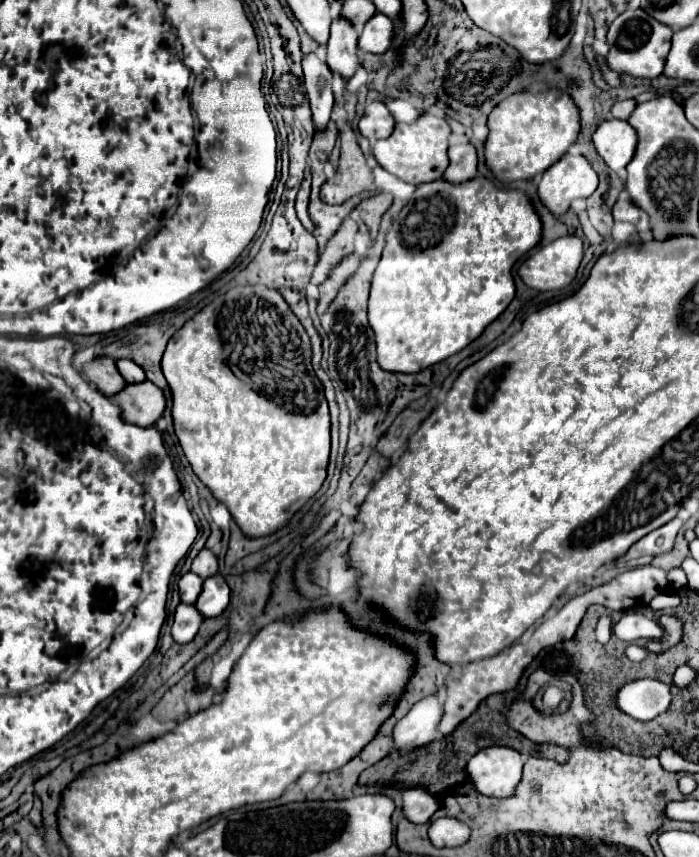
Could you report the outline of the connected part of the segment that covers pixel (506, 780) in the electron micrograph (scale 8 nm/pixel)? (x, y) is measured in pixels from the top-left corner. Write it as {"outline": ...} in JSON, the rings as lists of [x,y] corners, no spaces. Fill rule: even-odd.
{"outline":[[[492,745],[480,749],[468,761],[468,775],[480,793],[510,797],[522,777],[522,765],[524,757],[516,749]]]}

